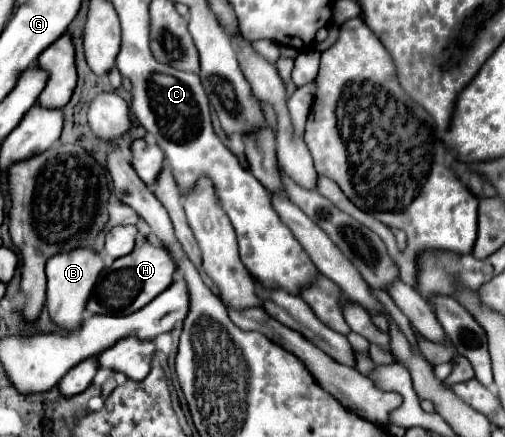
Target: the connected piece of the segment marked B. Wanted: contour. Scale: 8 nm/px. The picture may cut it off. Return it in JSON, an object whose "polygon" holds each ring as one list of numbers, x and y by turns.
{"polygon":[[74,249,70,253,58,253,48,261,48,265,46,265,46,275,48,275,46,307,48,307,50,319,60,329,74,331,74,329,78,329,78,325,82,325,86,301,90,299,90,293,94,291,94,285,96,285,102,269,104,269,104,261,92,249]]}

